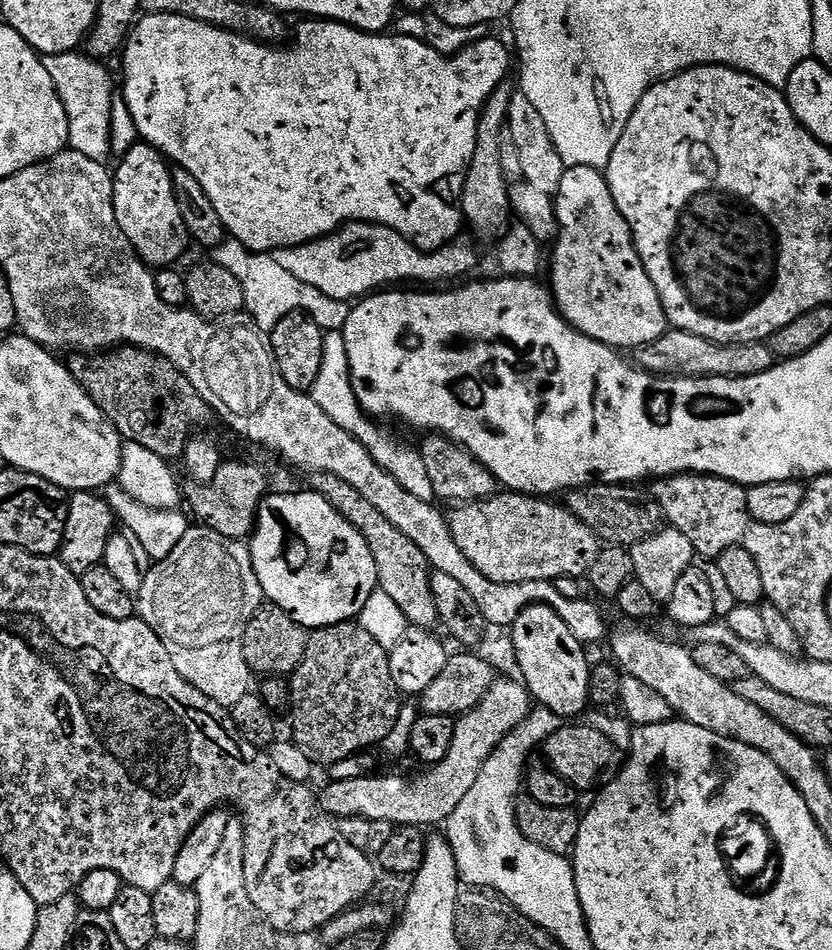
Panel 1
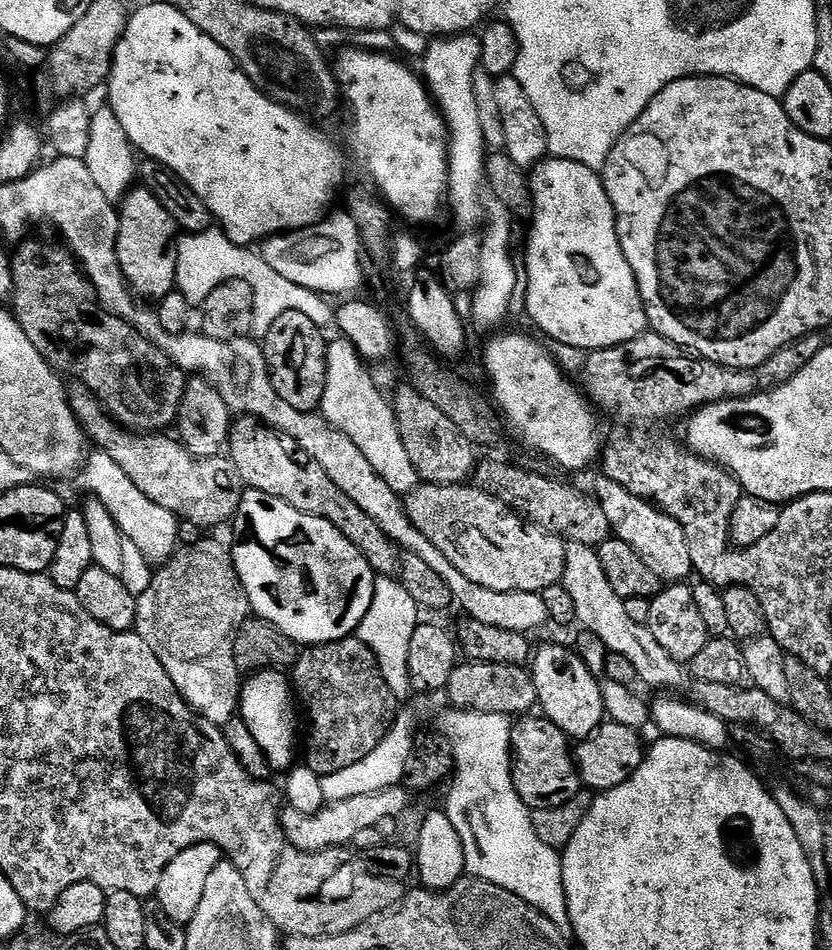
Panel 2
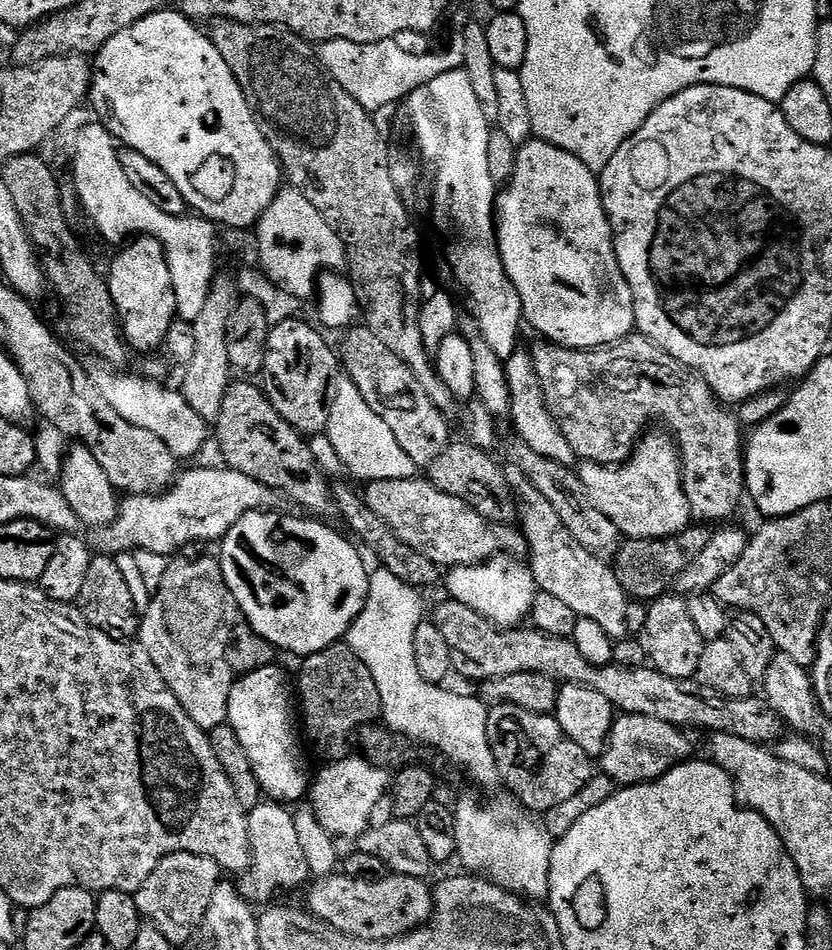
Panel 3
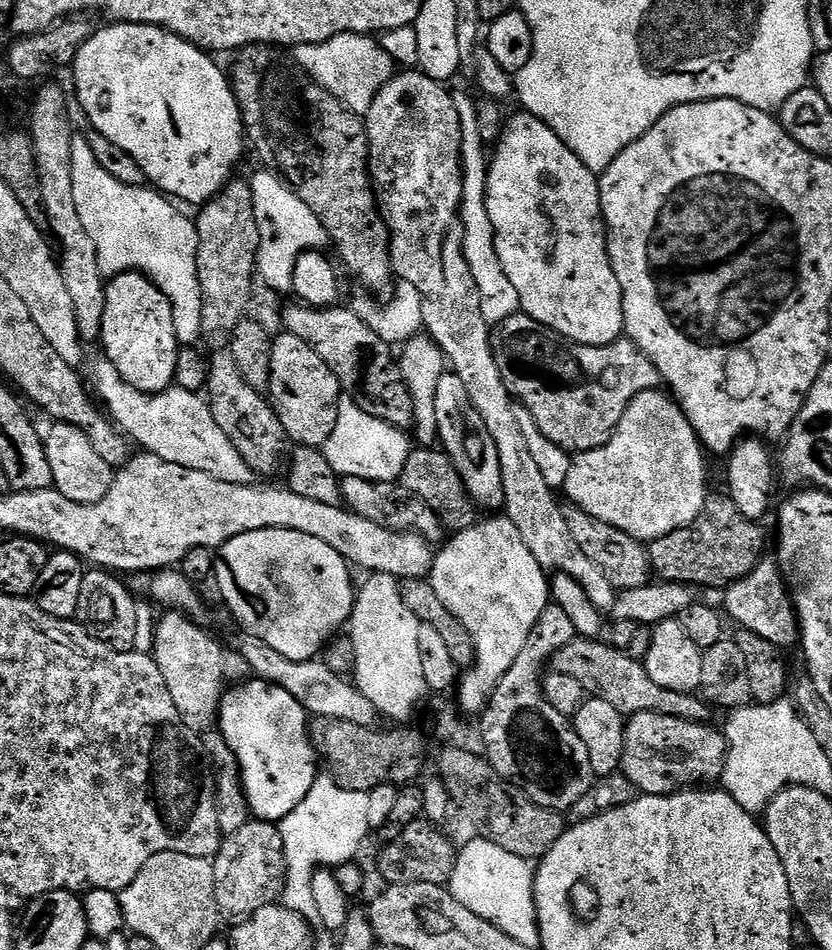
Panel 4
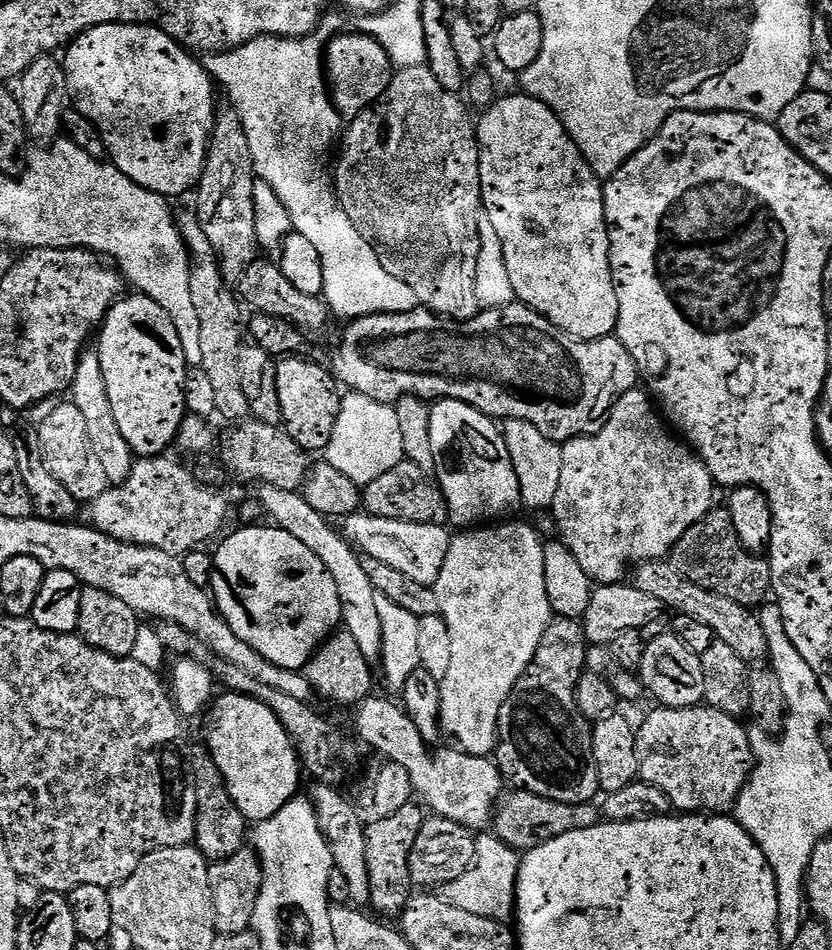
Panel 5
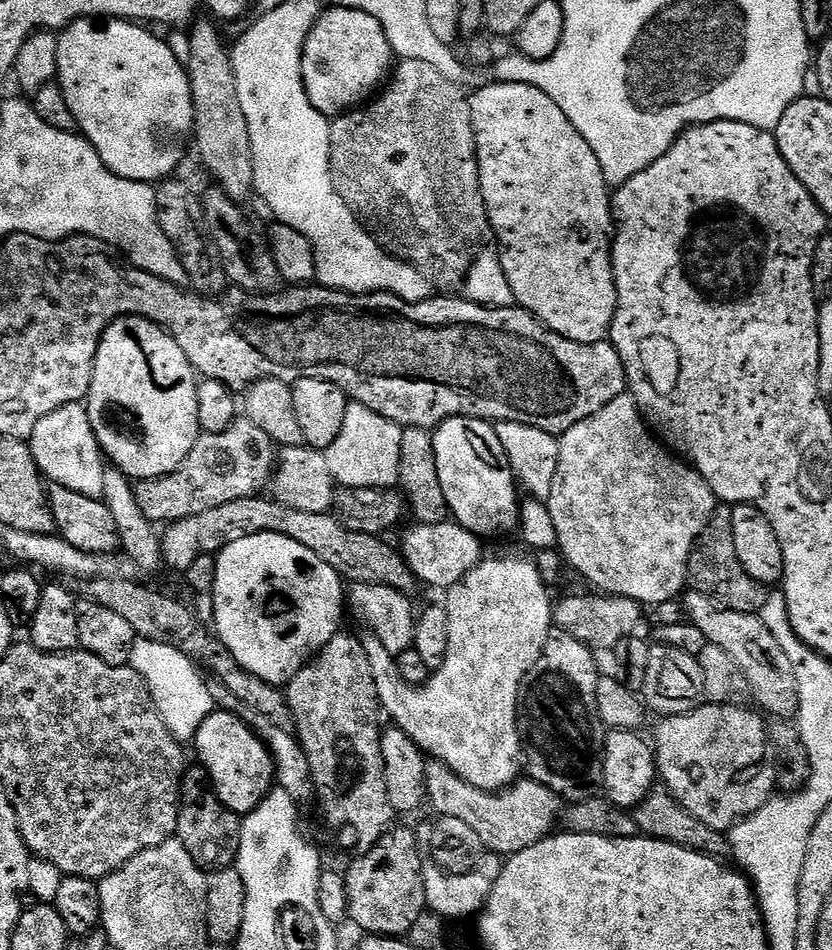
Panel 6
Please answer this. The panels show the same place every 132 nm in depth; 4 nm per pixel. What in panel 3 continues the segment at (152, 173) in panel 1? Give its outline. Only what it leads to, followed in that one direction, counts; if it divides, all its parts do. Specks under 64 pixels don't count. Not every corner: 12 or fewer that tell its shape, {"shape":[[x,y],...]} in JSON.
{"shape":[[129,239],[106,279],[133,353],[178,318],[164,248]]}

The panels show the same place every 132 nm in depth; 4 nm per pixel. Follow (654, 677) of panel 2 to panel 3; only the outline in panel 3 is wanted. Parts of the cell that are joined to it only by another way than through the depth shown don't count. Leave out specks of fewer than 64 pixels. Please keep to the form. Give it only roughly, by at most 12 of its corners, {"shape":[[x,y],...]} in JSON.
{"shape":[[515,466],[518,528],[539,591],[612,641],[629,635],[615,571],[582,550]]}

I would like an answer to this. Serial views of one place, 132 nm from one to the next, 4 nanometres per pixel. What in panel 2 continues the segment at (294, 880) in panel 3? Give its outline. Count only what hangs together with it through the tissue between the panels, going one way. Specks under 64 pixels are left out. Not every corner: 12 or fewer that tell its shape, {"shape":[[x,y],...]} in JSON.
{"shape":[[403,786],[328,802],[311,816],[285,807],[284,838],[300,852],[351,845],[400,818]]}

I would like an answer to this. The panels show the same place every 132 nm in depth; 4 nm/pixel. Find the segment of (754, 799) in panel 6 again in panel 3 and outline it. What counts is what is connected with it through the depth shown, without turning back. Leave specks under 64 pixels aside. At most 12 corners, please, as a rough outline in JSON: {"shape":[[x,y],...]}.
{"shape":[[620,714],[602,757],[620,786],[667,777],[693,755],[677,725]]}

